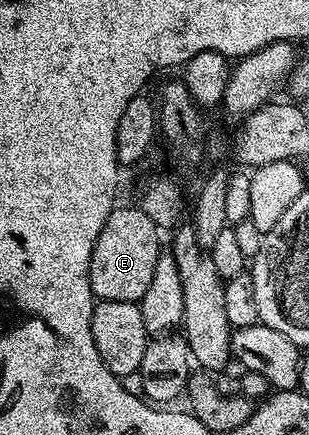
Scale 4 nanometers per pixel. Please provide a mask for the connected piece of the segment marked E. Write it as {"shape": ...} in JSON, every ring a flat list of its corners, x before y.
{"shape":[[137,207,114,208,108,215,108,223,104,223,104,231,96,239,96,247,92,247,90,260,90,286,98,301,119,301,135,303,142,300,144,291,152,283,152,274,156,271,156,259,164,251,164,245,158,242,160,230,144,211]]}

